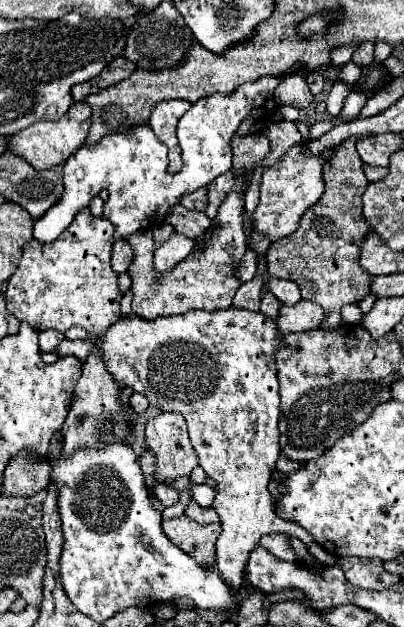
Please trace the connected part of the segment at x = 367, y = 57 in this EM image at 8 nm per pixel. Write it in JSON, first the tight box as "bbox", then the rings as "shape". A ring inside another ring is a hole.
{"bbox":[353,43,373,67],"shape":[[[365,43],[365,45],[357,47],[355,55],[357,55],[357,59],[353,59],[353,61],[355,61],[359,67],[371,65],[371,63],[373,63],[373,45],[371,45],[371,43]]]}

